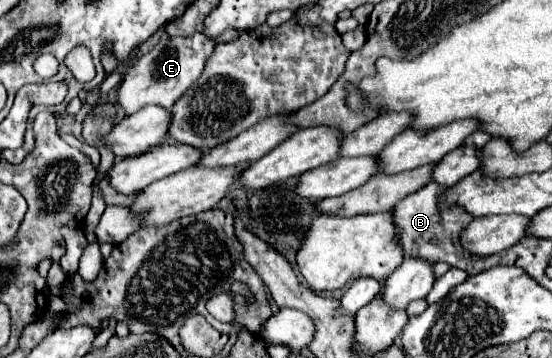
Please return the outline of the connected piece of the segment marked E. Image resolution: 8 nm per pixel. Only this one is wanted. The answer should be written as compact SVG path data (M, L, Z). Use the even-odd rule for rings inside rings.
M194 33L190 37L162 37L160 43L140 57L126 73L122 85L118 87L118 103L124 107L126 115L136 113L144 105L160 105L172 107L186 89L192 87L194 79L202 75L206 59L214 53L216 41L206 37L204 33Z

